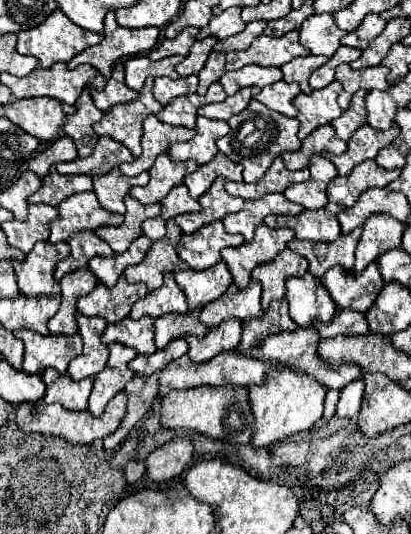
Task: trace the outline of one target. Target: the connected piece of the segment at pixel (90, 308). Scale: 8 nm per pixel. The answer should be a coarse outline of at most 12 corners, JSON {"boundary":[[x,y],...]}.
{"boundary":[[121,276],[113,288],[97,284],[79,298],[85,316],[109,324],[127,318],[131,306],[149,294],[147,286]]}

